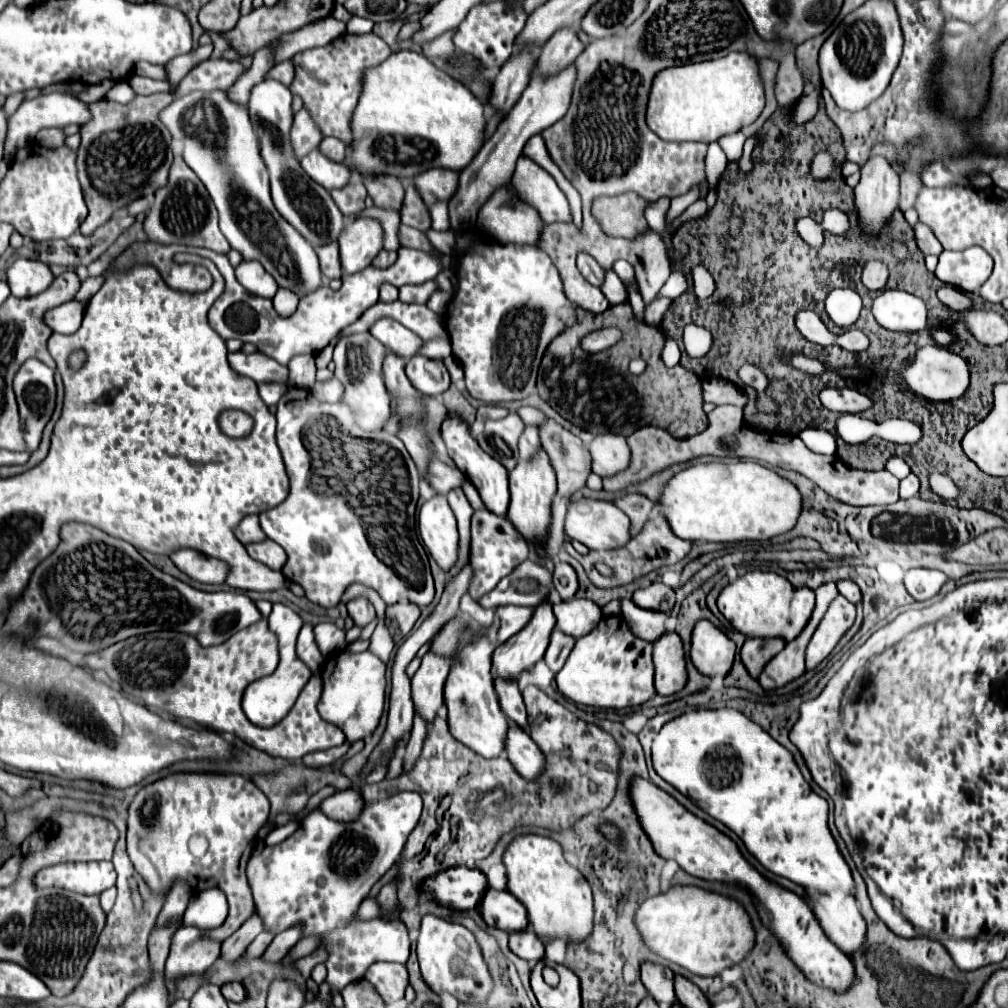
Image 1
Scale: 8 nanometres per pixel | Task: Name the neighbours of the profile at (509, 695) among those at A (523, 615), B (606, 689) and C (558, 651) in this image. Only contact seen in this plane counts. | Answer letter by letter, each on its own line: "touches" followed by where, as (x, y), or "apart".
A: apart
B: apart
C: apart

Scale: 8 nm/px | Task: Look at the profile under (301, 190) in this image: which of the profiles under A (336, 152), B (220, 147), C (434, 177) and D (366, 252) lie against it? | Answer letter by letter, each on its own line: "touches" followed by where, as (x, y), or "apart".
A: apart
B: touches (269, 183)
C: apart
D: touches (342, 232)

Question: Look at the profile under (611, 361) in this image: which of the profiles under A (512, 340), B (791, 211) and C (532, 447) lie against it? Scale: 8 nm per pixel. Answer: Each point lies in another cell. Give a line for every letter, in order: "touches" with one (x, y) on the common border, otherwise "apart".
A: touches (552, 338)
B: touches (691, 370)
C: apart

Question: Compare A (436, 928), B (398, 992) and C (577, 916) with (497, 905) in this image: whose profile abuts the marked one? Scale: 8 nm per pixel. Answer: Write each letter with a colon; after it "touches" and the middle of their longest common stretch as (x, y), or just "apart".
A: apart
B: apart
C: touches (521, 904)

